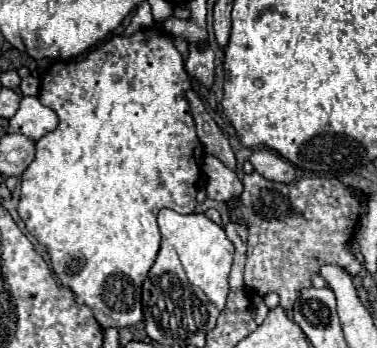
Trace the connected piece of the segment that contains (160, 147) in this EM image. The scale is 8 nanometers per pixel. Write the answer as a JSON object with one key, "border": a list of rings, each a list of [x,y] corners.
{"border":[[[147,28],[147,30],[135,32],[131,36],[115,36],[107,42],[103,42],[97,50],[89,52],[89,56],[83,58],[81,62],[57,62],[49,68],[49,72],[45,74],[45,78],[41,82],[39,100],[41,100],[41,104],[45,104],[47,108],[51,108],[57,114],[59,126],[35,142],[35,160],[27,166],[27,170],[21,176],[19,216],[25,222],[27,232],[33,234],[37,238],[37,242],[47,248],[55,276],[61,280],[63,286],[69,286],[73,290],[75,300],[79,304],[85,304],[93,310],[97,322],[103,328],[131,326],[143,318],[143,314],[141,314],[141,284],[143,284],[149,268],[153,266],[157,252],[159,252],[159,244],[161,244],[161,236],[157,236],[159,234],[157,212],[161,208],[171,208],[179,214],[191,214],[197,206],[195,194],[197,194],[197,184],[201,178],[205,150],[195,134],[193,114],[189,108],[189,100],[185,96],[187,90],[191,90],[191,80],[189,80],[189,74],[185,72],[183,58],[179,54],[179,50],[175,48],[173,38],[159,28]]]}

